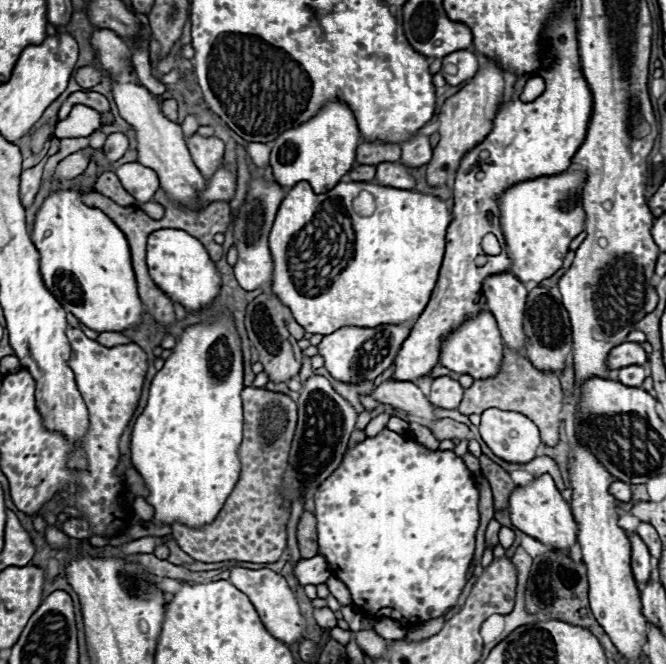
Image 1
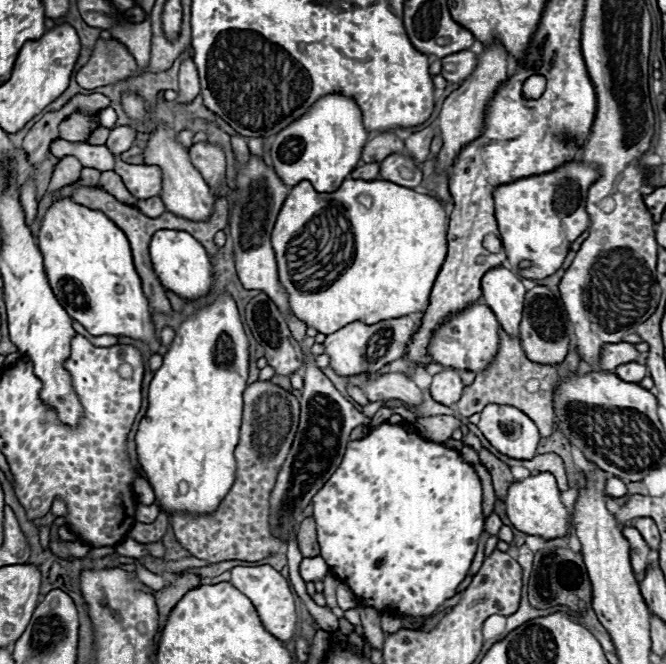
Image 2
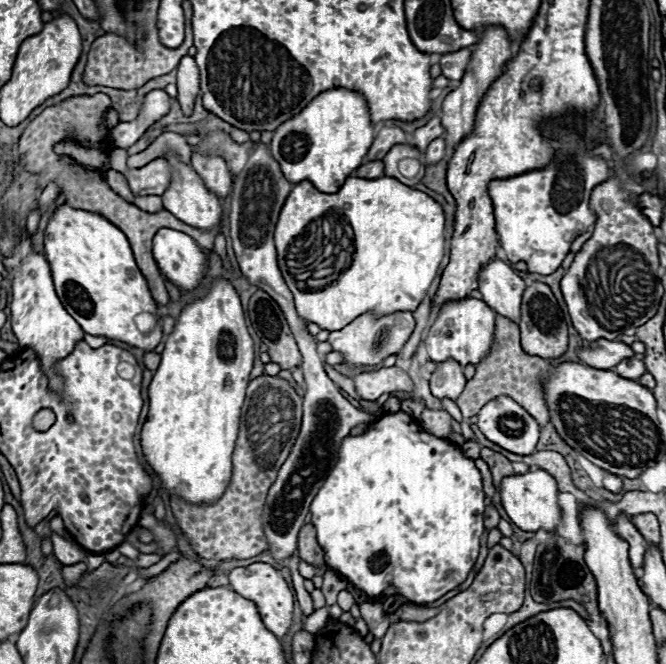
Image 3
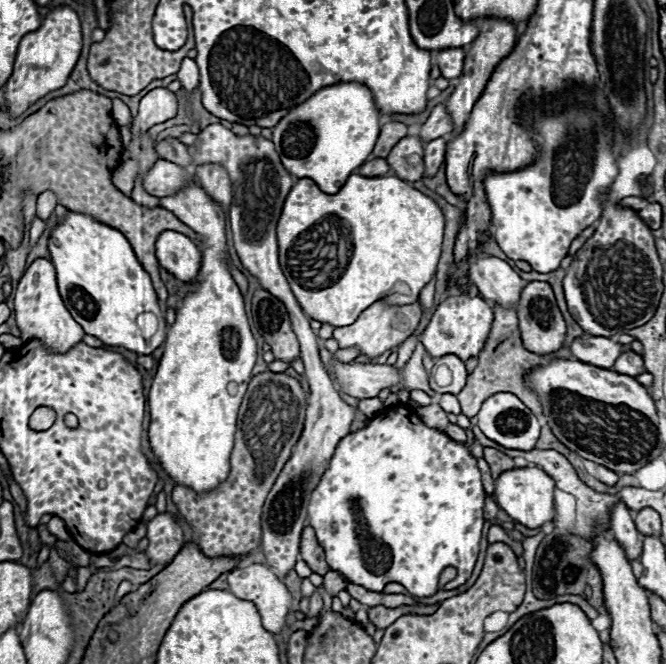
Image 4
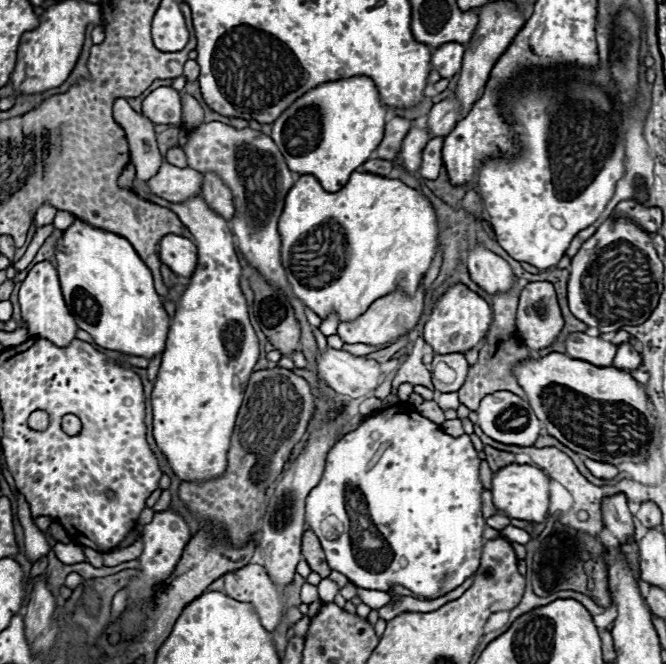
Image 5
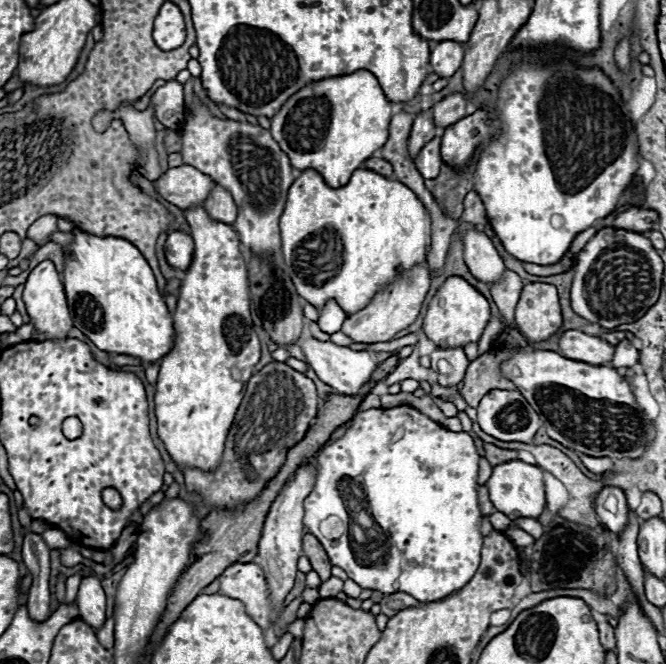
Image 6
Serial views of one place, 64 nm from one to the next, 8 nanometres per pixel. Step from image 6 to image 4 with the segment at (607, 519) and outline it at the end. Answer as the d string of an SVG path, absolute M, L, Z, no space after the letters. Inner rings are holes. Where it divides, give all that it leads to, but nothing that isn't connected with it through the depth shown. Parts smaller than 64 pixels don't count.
M616 504L610 518L610 530L614 538L624 546L626 556L630 560L640 560L642 554L642 540L640 532L634 526L634 520L630 518L630 510L624 504Z

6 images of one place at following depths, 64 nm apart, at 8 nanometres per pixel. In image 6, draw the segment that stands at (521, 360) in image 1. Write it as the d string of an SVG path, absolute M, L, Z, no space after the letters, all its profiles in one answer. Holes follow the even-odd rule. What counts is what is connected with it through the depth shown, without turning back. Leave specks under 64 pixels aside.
M506 270L504 278L498 284L492 284L490 292L492 292L492 300L496 302L498 310L500 310L500 320L504 324L504 328L510 328L514 324L514 310L522 292L522 278L516 272ZM492 346L488 352L480 354L474 362L470 362L464 384L460 388L462 398L466 400L468 406L476 408L482 396L486 392L502 388L502 390L518 390L508 378L500 374L502 362L510 360L516 352L522 352L526 348L504 348L504 346Z

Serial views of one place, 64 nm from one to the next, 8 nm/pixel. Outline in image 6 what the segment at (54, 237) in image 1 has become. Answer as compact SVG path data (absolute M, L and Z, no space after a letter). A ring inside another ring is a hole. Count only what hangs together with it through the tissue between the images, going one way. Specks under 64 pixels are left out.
M74 228L74 240L68 244L64 252L64 290L68 308L72 312L74 326L82 330L100 350L114 354L128 354L140 358L146 364L152 364L166 356L172 348L174 324L172 316L164 304L162 294L156 288L154 274L144 260L144 256L124 238L114 236L94 236L80 228Z

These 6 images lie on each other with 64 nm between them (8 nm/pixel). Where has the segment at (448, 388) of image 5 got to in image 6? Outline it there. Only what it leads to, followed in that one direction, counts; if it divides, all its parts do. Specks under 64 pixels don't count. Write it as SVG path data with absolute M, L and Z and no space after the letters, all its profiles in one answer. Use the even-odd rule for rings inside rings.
M446 348L446 350L434 350L430 354L432 358L432 368L436 368L438 360L446 360L452 366L452 374L450 376L440 376L438 384L440 386L458 386L464 380L466 368L470 364L470 360L466 358L462 348Z

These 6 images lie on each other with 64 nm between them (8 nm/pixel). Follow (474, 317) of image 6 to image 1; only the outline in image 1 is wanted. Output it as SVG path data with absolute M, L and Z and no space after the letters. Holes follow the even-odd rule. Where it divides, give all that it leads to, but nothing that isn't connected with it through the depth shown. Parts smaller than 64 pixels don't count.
M486 310L480 312L474 320L466 320L466 324L462 324L462 328L454 332L454 336L446 338L446 344L442 344L440 364L458 374L468 374L474 380L484 380L500 372L502 356L504 356L504 342L500 338L500 330L496 326L494 316L490 316L490 312Z

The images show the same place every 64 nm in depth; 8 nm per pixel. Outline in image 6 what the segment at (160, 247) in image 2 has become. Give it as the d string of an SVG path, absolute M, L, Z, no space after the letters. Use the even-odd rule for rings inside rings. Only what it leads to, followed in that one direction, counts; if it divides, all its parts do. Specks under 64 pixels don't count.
M170 232L164 244L164 256L172 268L186 272L194 258L194 242L184 232Z

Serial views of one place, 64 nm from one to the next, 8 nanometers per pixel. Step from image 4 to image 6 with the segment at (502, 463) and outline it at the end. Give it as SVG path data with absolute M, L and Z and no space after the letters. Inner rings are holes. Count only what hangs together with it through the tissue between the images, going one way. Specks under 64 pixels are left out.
M484 444L484 452L486 452L486 460L492 466L498 466L502 462L510 462L510 460L516 460L518 458L518 452L516 450L504 450L504 448L498 448L494 444Z

